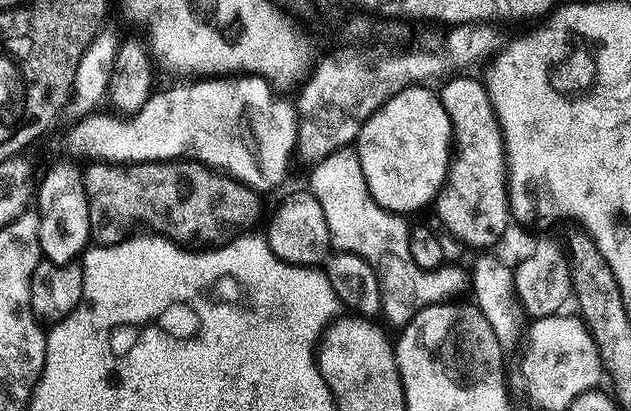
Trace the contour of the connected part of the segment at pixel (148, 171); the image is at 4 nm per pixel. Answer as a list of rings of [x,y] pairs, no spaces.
[[[94,161],[85,168],[82,180],[88,197],[90,238],[98,245],[121,243],[135,229],[145,229],[171,239],[177,245],[197,245],[202,249],[213,249],[223,243],[231,243],[239,235],[253,232],[262,215],[259,192],[223,171],[215,171],[212,167],[193,161],[127,164]]]

